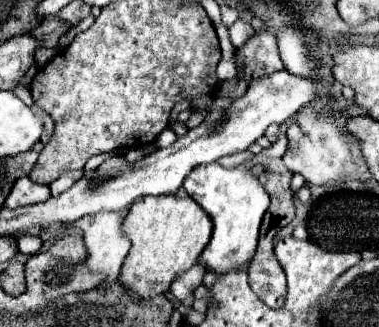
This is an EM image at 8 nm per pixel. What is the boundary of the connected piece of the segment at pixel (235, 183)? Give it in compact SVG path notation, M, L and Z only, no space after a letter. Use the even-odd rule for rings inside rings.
M220 163L196 167L196 171L186 177L184 189L214 221L212 239L206 245L200 261L204 261L206 267L214 273L228 271L228 267L240 267L242 263L250 263L256 251L262 217L270 205L270 195L252 173L252 169L248 169L244 163L232 169L222 167Z

